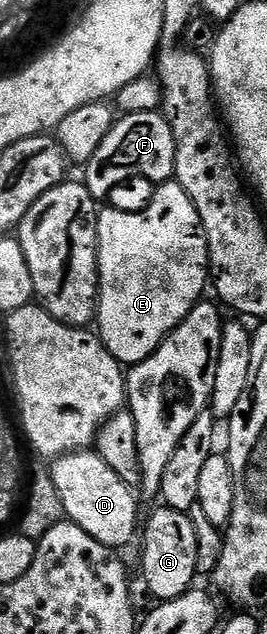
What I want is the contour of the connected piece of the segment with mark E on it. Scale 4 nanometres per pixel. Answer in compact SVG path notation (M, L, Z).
M176 181L159 183L143 211L121 211L110 207L98 212L98 310L96 334L112 357L123 365L144 361L182 324L184 317L208 291L210 250L196 213L196 205Z

